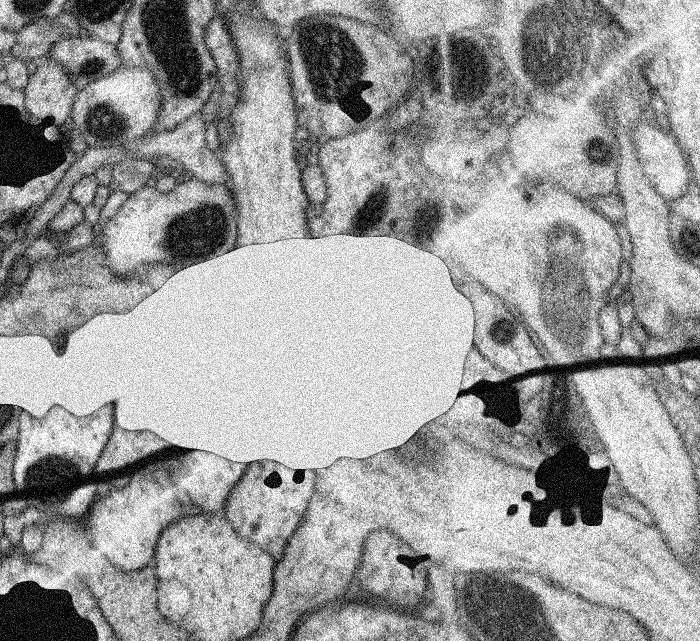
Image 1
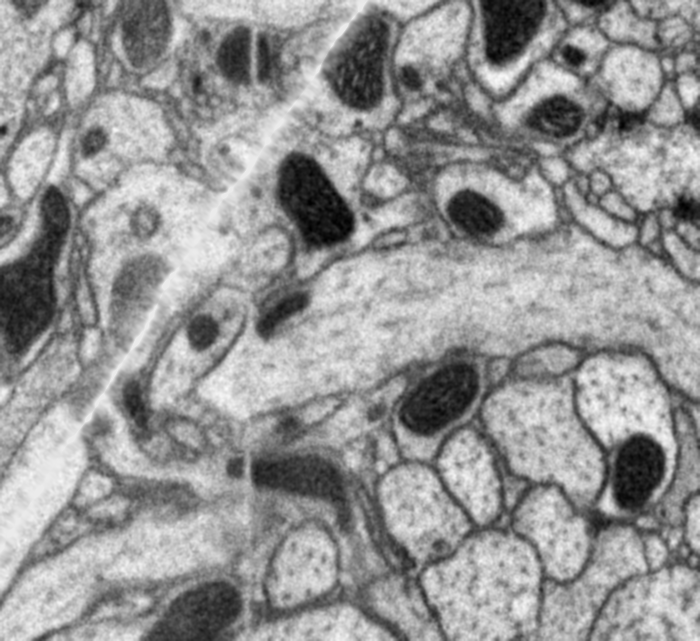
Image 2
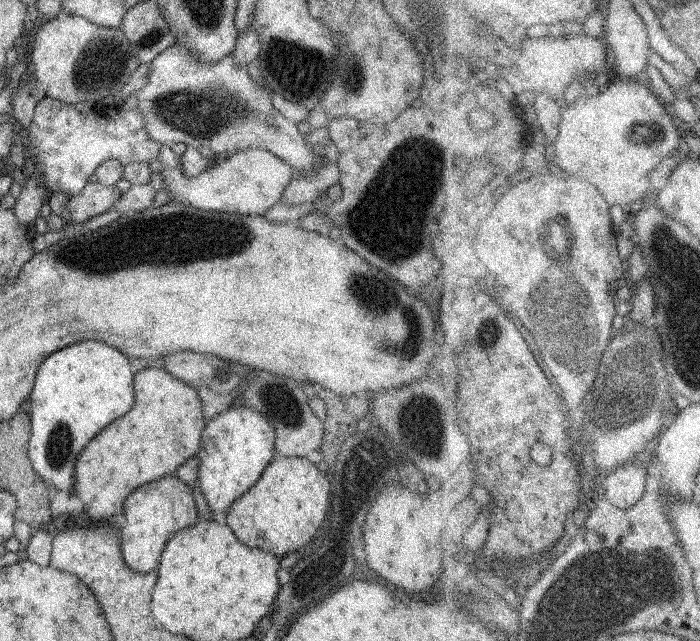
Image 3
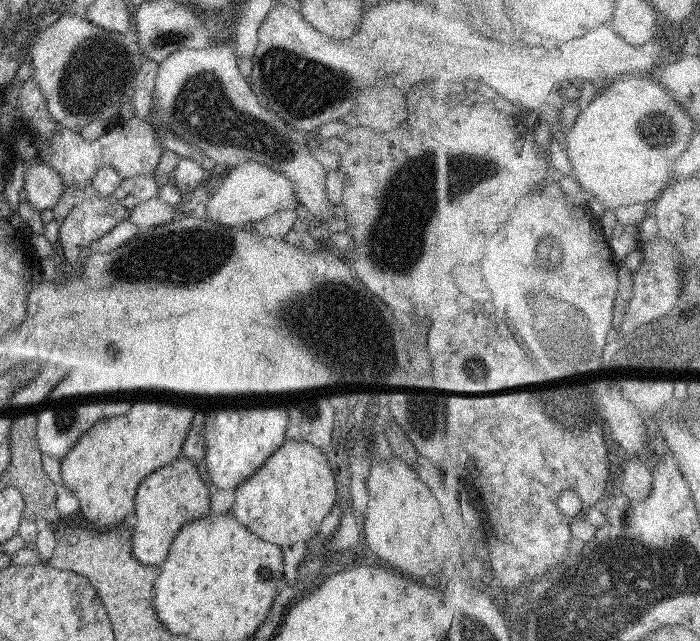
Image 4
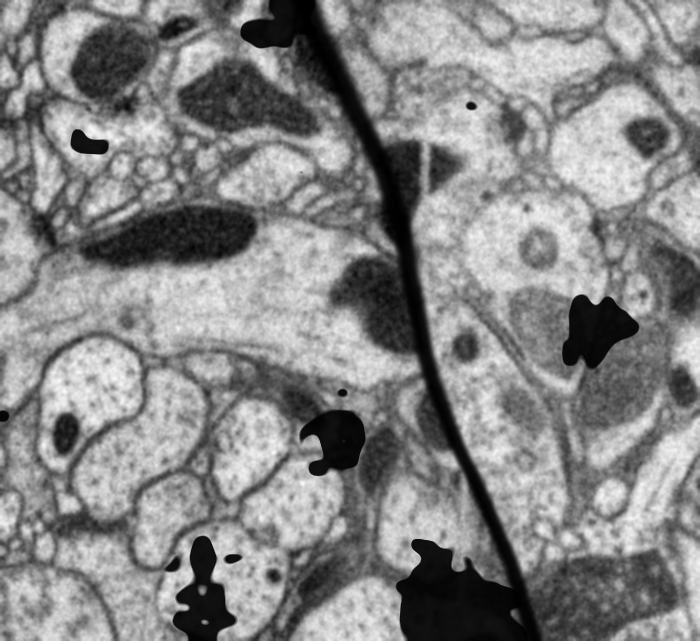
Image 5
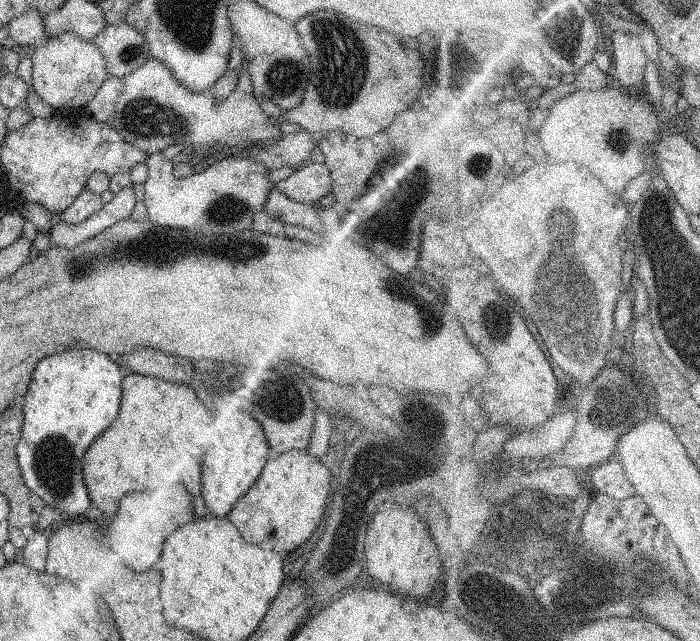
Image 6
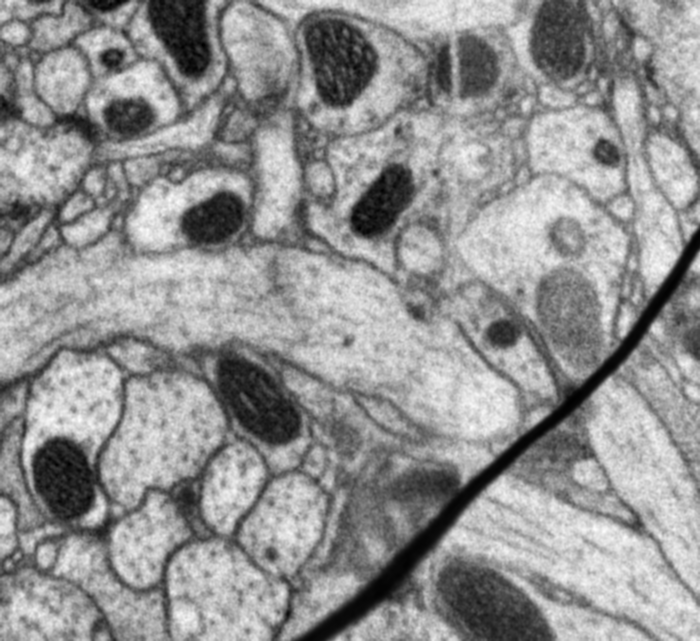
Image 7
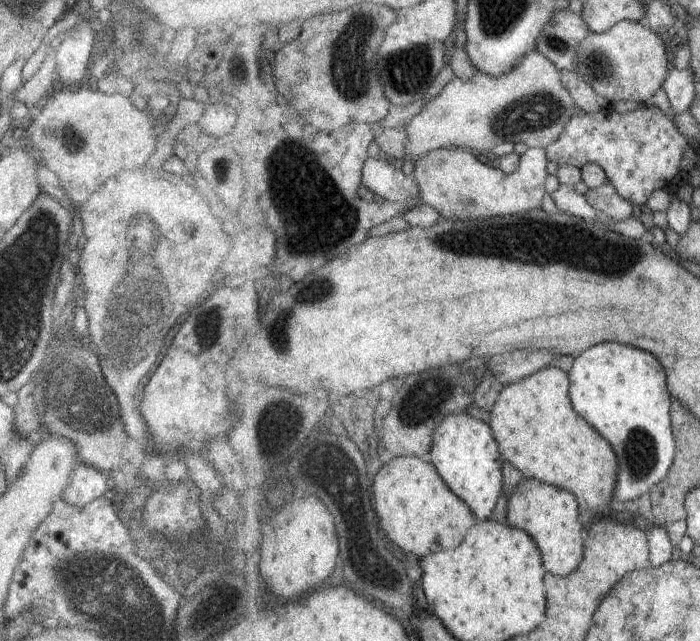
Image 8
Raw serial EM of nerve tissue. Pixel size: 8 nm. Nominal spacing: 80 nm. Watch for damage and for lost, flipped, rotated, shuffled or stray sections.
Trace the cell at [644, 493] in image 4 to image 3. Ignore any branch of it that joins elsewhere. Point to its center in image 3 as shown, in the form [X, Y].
[624, 487]

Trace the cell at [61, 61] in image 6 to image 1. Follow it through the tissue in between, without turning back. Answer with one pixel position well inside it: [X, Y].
[50, 95]

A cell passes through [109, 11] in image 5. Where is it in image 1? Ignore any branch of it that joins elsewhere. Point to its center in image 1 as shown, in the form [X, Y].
[34, 41]

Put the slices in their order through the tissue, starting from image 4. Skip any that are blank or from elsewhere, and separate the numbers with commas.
4, 5, 3, 8, 6, 2, 7, 1

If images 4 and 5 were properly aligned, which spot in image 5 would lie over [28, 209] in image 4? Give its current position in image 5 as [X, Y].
[44, 186]

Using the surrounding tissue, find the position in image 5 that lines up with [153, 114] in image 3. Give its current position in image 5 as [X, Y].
[165, 110]

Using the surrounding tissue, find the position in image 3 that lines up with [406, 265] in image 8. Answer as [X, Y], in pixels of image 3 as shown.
[293, 265]

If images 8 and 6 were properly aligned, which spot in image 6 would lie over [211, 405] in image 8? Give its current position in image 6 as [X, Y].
[492, 400]

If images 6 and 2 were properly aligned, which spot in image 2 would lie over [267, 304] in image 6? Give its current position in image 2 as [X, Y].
[425, 303]

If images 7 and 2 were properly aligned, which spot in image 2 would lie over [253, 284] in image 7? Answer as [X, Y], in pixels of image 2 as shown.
[448, 283]

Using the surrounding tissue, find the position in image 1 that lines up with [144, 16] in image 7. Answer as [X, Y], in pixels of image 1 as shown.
[139, 21]

